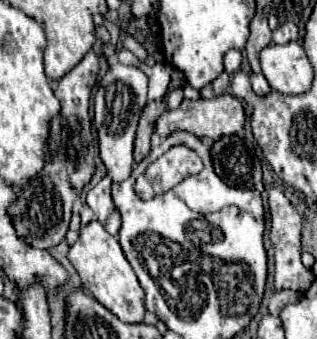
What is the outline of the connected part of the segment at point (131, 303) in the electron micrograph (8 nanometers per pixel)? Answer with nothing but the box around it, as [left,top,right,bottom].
[68,219,146,323]

